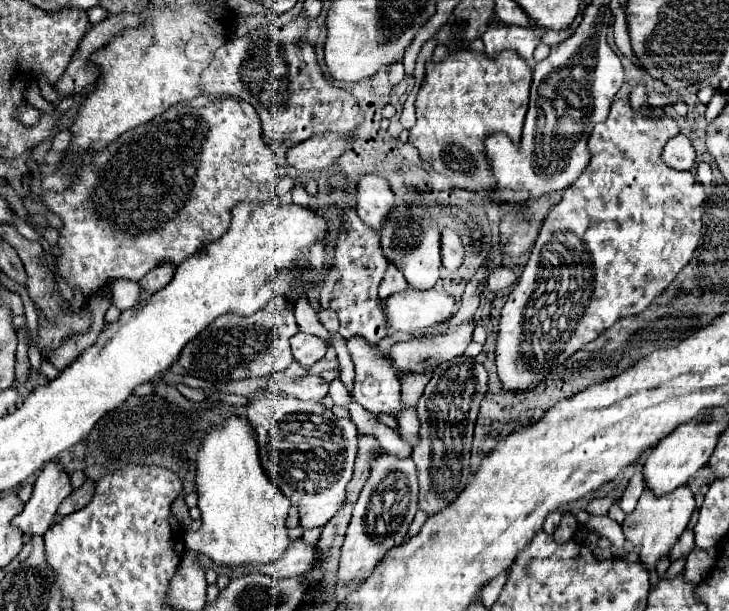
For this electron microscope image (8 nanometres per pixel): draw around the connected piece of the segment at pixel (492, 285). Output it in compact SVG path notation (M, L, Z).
M499 266L499 268L495 268L495 270L489 274L487 288L489 288L489 290L493 290L493 292L499 292L499 290L507 288L511 282L513 282L511 272L509 272L505 266Z

